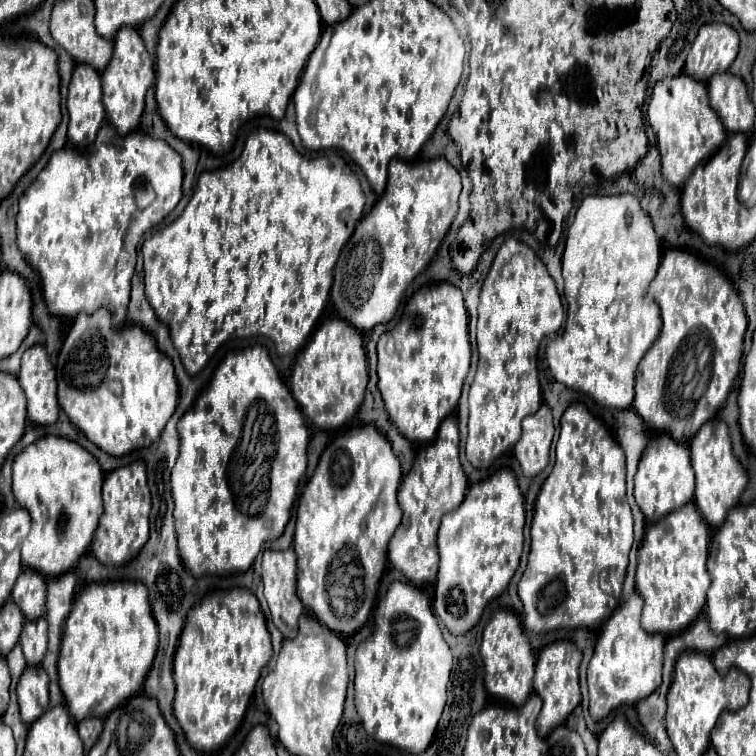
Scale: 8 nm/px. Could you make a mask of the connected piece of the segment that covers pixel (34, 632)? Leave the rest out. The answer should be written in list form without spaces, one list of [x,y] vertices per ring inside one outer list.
[[[40,617],[38,621],[26,621],[20,637],[22,653],[28,665],[36,667],[42,663],[48,647],[48,625],[46,619]]]

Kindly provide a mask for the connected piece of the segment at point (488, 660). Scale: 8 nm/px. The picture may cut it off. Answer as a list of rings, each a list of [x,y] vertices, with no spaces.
[[[498,611],[484,629],[480,655],[482,655],[482,661],[484,661],[486,689],[492,695],[508,701],[514,707],[524,705],[526,699],[532,693],[532,677],[534,677],[536,659],[534,659],[530,641],[526,637],[524,629],[522,629],[520,617],[510,613],[510,611]]]

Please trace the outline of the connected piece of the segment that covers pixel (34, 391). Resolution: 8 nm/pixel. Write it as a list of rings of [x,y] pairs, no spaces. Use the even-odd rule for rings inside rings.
[[[42,345],[24,351],[18,381],[28,399],[28,419],[34,425],[56,423],[60,413],[56,399],[56,371]]]

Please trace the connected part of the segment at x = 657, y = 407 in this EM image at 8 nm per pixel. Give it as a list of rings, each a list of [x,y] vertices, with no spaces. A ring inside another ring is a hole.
[[[678,249],[664,253],[658,273],[650,283],[650,293],[660,307],[662,333],[638,365],[636,397],[632,407],[648,427],[686,445],[692,441],[694,433],[698,433],[698,429],[710,421],[726,403],[742,363],[744,333],[748,325],[746,311],[742,309],[742,301],[734,285],[730,285],[730,281],[714,265]]]

